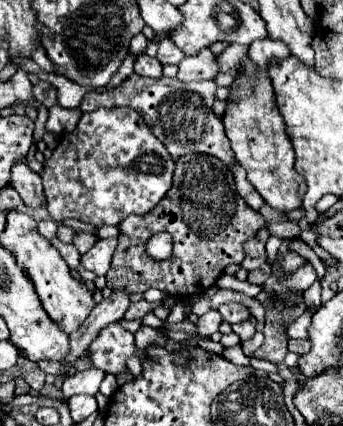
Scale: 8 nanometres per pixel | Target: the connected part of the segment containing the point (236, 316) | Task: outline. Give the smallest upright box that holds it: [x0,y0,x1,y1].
[217,304,249,324]

